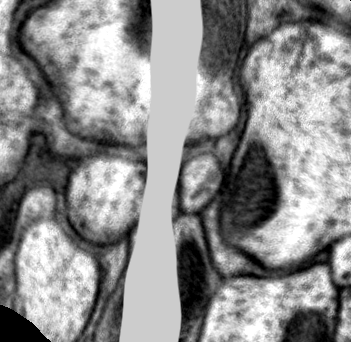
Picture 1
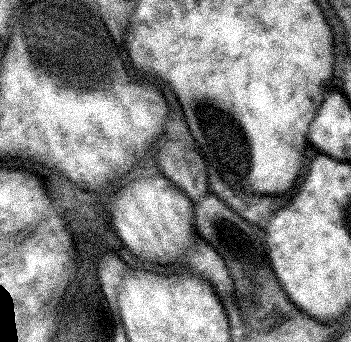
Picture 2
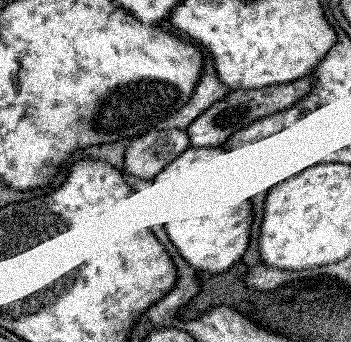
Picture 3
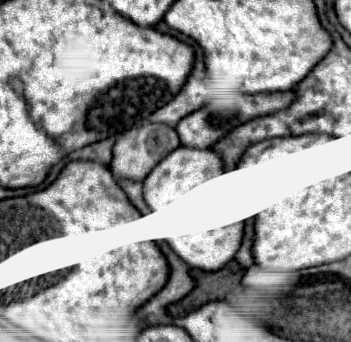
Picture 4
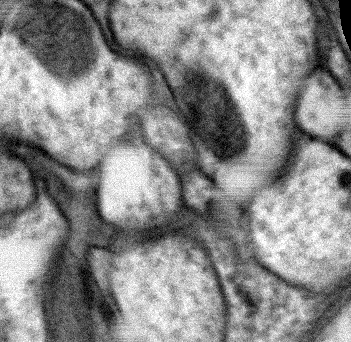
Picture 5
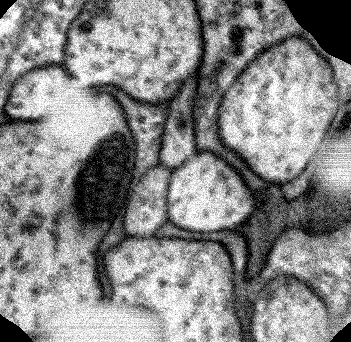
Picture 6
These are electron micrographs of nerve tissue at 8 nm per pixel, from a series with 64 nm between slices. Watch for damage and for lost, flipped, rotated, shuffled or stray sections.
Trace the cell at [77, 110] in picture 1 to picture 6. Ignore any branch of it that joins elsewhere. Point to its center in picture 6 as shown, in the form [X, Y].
[190, 285]

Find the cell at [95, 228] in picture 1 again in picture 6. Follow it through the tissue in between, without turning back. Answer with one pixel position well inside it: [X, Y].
[206, 193]

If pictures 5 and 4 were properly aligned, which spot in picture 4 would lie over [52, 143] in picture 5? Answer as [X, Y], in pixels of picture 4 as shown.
[128, 298]

